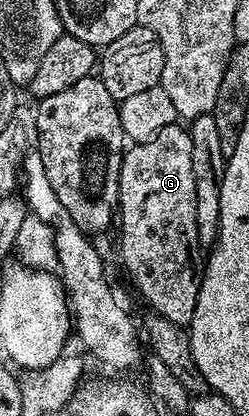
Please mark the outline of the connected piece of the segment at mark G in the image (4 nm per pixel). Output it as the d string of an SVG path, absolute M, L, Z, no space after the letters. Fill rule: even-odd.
M173 124L162 128L158 136L154 136L148 142L138 142L129 145L124 152L124 159L120 165L120 205L118 207L118 226L120 222L120 258L124 261L124 268L128 272L128 278L140 289L140 294L149 302L151 313L161 314L166 320L182 327L188 327L192 323L194 308L198 304L198 288L200 287L201 267L196 266L196 253L202 250L198 240L198 216L196 215L196 197L194 196L194 159L190 153L190 136L187 129L180 124Z

